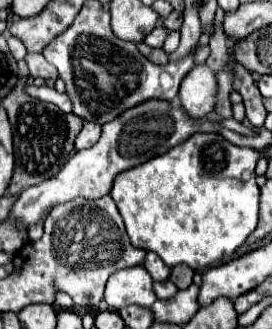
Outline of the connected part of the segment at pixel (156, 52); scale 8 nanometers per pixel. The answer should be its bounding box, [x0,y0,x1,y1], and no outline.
[138,43,170,65]

